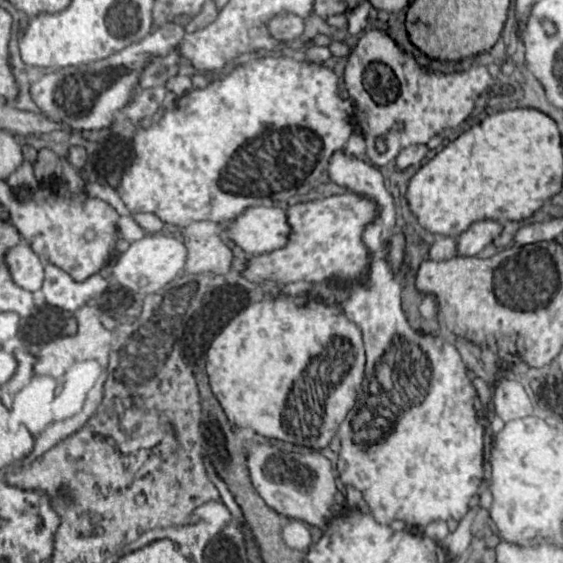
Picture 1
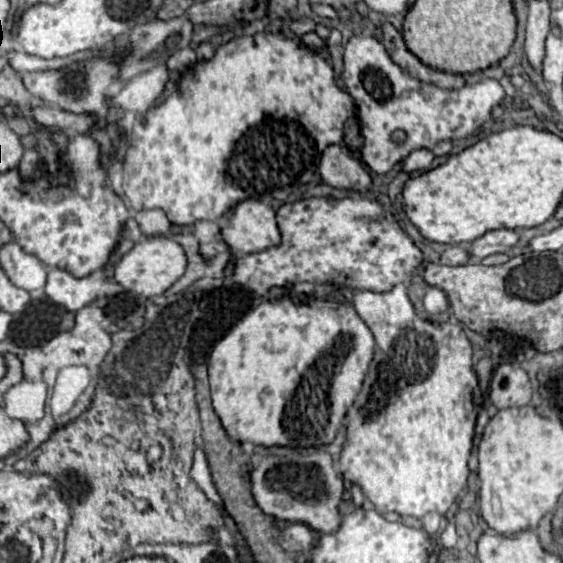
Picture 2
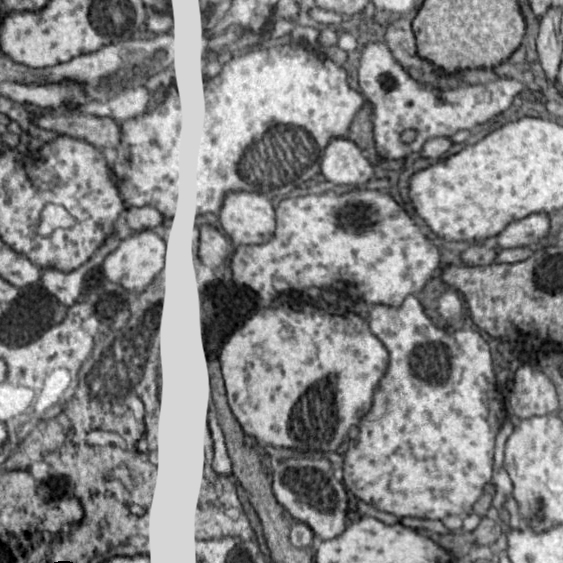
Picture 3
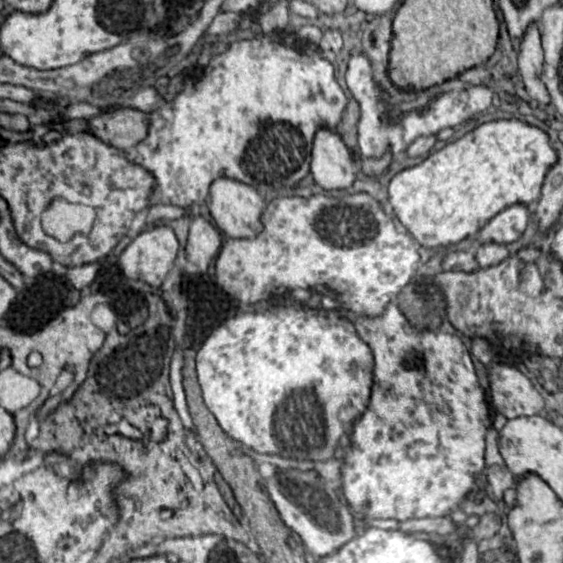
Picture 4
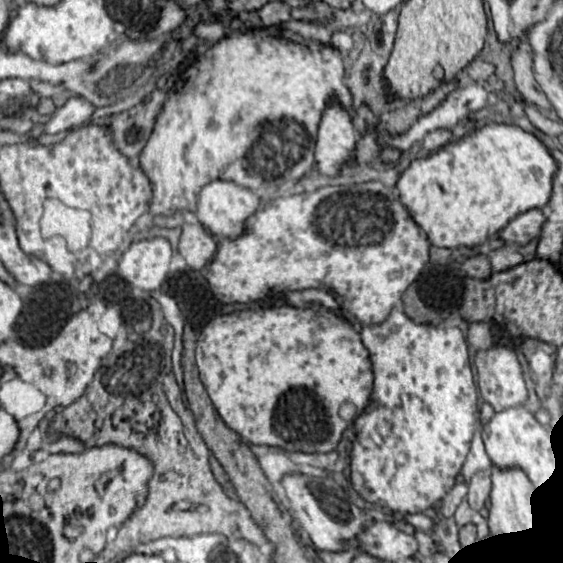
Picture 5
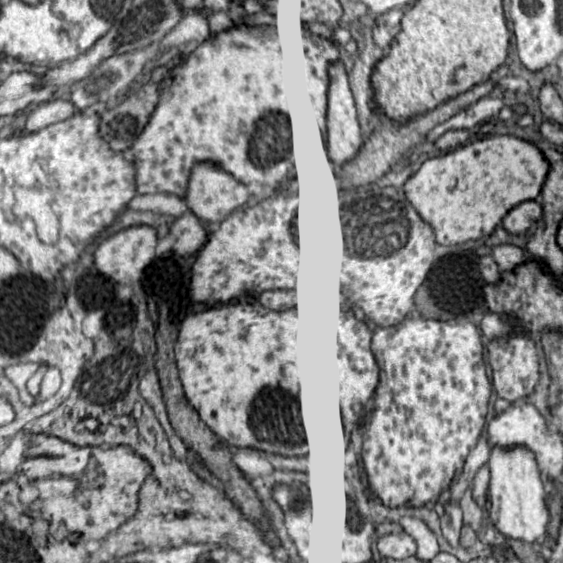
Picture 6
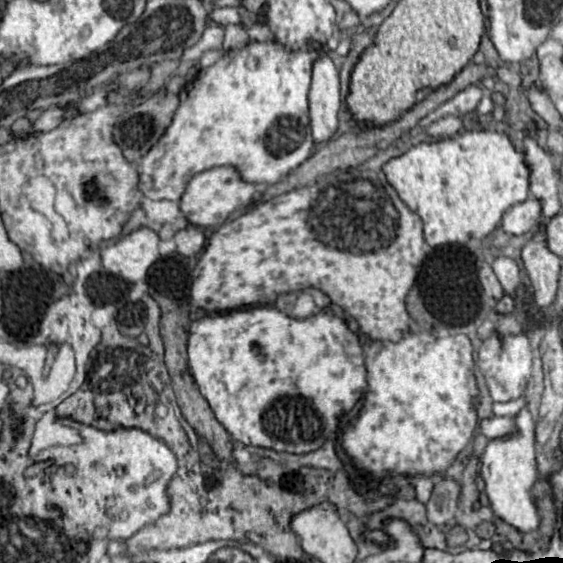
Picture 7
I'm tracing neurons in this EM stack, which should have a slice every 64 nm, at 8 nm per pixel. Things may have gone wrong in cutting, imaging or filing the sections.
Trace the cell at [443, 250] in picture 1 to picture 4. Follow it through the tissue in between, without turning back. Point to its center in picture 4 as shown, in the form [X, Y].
[454, 260]

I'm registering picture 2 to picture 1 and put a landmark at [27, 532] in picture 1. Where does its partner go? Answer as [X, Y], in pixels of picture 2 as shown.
[31, 525]

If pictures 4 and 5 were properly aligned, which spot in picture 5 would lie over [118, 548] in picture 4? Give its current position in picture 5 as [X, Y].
[119, 541]

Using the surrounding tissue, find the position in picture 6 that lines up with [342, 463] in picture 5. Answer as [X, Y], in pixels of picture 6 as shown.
[353, 465]

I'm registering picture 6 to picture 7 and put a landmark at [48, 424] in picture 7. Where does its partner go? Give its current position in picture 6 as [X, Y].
[29, 433]

